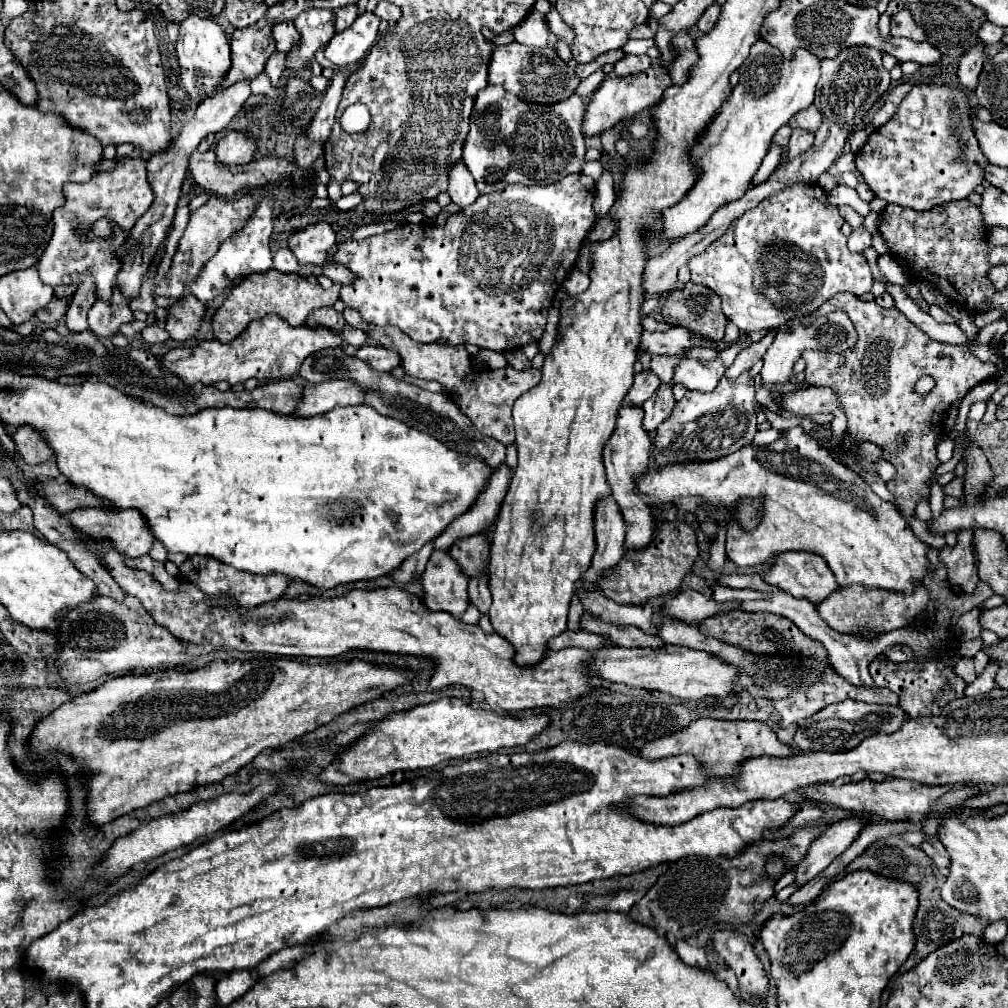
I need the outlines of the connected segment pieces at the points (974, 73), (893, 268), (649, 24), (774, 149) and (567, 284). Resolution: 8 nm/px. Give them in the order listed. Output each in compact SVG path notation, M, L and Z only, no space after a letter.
M977 42L961 56L957 76L959 76L959 82L963 88L977 86L977 78L979 78L979 72L983 68L983 62L985 62L985 44L983 42Z
M891 254L879 256L877 258L877 266L879 266L879 272L885 276L887 282L893 282L893 284L899 284L899 286L907 286L911 282L909 274L901 268L897 258L891 256Z
M649 18L647 22L643 22L641 26L635 26L631 30L631 38L653 38L657 32L657 22L653 18Z
M771 146L771 150L763 158L763 162L761 162L761 166L759 166L753 182L765 182L773 174L775 166L779 164L779 154L781 154L781 146Z
M573 268L573 270L567 274L565 282L563 282L563 288L565 288L571 296L577 296L577 294L585 292L587 286L589 286L589 276L587 276L585 272L581 272L579 268Z

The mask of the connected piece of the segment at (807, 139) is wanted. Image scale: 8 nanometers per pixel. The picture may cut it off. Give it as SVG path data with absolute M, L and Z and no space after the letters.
M793 130L791 142L789 142L789 160L795 158L797 154L809 150L811 144L813 144L813 138L815 138L813 132L807 132L807 130Z

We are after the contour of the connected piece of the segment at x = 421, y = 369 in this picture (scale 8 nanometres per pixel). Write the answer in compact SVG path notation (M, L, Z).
M345 308L345 320L353 326L363 330L371 340L379 342L381 346L399 352L401 360L403 360L403 368L409 376L415 378L425 378L425 380L435 380L439 384L443 384L445 394L451 396L453 402L457 402L457 406L461 408L463 414L469 416L469 420L473 422L473 426L489 436L499 440L501 444L509 446L513 444L513 418L511 418L511 410L513 410L513 402L525 394L527 390L531 390L533 386L539 384L541 372L537 368L529 368L529 370L515 370L511 366L501 368L501 370L479 370L475 366L471 366L469 360L469 352L465 350L465 346L447 346L447 344L429 344L429 346L421 346L417 342L413 342L405 332L397 330L397 326L375 326L375 324L367 324L359 310L355 308Z

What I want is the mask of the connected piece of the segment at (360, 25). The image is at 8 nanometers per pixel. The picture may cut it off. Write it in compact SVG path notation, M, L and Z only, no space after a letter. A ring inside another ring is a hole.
M361 14L349 28L331 38L325 46L325 56L341 68L359 64L377 38L379 22L381 20L375 14Z

